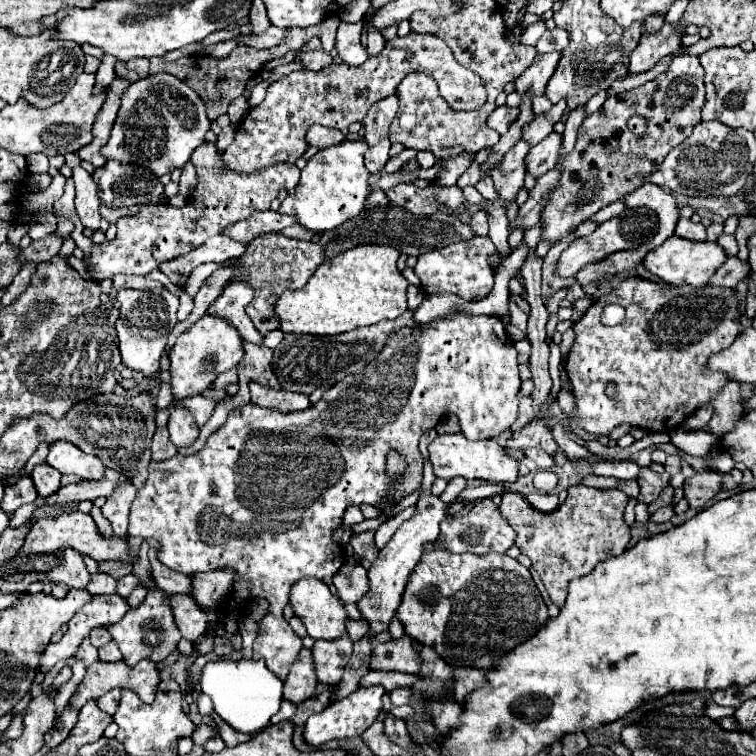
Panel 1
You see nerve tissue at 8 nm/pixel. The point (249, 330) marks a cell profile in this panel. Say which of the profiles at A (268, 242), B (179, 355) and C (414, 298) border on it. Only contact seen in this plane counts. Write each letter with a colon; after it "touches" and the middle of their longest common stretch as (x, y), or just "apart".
A: touches (249, 303)
B: touches (229, 322)
C: apart

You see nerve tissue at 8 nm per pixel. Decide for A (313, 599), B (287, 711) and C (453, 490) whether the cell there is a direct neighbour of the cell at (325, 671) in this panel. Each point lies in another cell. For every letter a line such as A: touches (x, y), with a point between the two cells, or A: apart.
A: touches (331, 639)
B: apart
C: apart

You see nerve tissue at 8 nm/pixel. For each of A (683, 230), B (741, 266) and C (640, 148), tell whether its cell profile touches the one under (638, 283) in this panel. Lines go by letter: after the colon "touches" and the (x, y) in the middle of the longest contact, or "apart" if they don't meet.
A: apart
B: touches (720, 286)
C: apart

